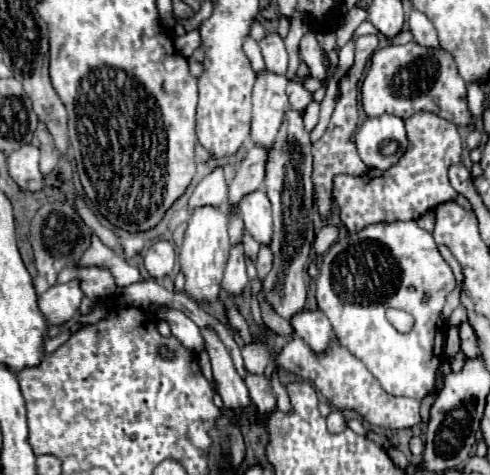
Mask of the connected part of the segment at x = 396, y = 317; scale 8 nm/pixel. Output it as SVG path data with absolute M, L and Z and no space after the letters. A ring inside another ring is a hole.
M388 308L386 318L390 324L394 324L394 328L398 328L398 332L410 332L410 328L414 326L414 318L398 308Z

